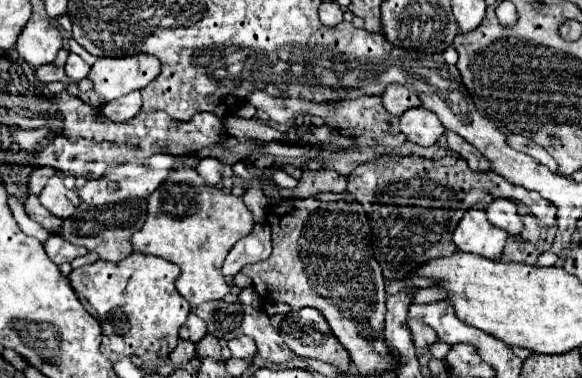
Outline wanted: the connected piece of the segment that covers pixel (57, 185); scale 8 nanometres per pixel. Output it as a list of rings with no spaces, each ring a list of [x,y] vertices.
[[[57,175],[51,177],[51,183],[43,189],[39,201],[59,219],[69,219],[75,213],[75,209],[81,205],[81,201],[77,201],[77,191],[67,189],[63,185],[63,179]]]

